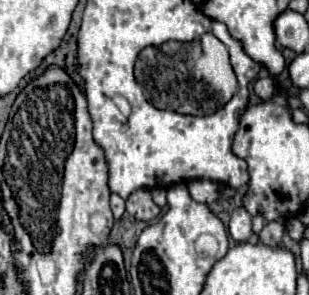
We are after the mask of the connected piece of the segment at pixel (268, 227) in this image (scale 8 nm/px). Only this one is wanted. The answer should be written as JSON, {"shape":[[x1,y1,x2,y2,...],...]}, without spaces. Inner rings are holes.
{"shape":[[266,222,260,232,260,240,268,246,278,246,278,244,282,244,282,234,284,234,282,222]]}

